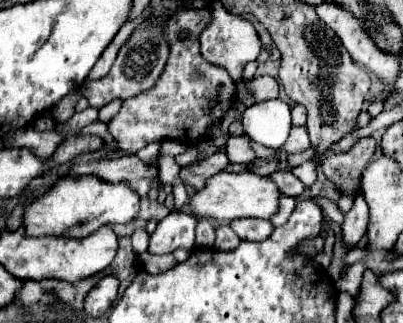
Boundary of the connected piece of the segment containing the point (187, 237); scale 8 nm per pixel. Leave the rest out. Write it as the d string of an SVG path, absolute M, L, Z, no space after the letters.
M173 211L165 219L157 223L157 229L151 233L149 239L149 253L165 255L173 253L175 249L193 249L195 247L195 227L197 217L183 211Z

